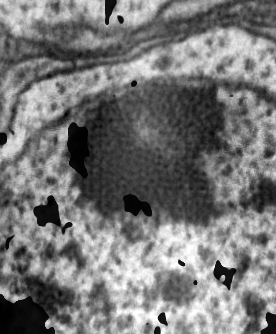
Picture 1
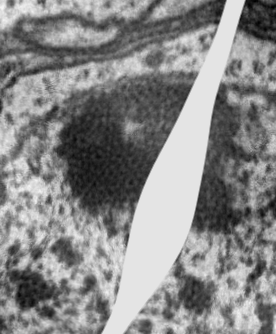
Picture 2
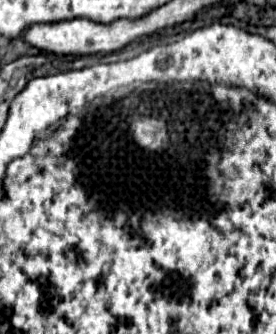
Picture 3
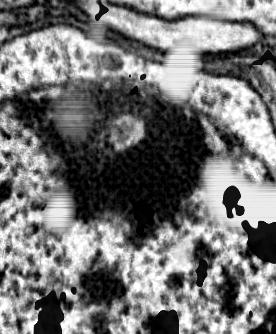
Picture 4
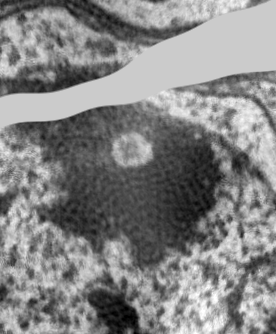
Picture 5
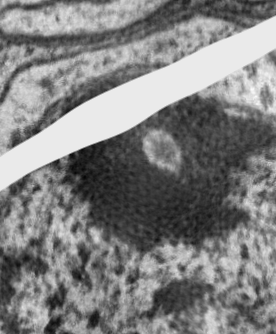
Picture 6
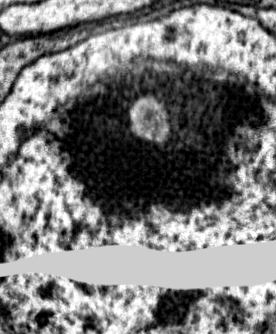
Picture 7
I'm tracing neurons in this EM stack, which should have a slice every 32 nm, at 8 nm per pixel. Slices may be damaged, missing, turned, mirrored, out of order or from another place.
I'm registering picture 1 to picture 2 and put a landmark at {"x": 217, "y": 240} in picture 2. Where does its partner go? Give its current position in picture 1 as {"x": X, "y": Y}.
{"x": 196, "y": 232}

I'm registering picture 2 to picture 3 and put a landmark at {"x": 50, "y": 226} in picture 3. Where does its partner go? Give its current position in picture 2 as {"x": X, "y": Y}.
{"x": 46, "y": 224}

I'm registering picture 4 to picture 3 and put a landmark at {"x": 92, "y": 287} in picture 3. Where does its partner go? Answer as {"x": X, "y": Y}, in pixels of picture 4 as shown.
{"x": 183, "y": 287}

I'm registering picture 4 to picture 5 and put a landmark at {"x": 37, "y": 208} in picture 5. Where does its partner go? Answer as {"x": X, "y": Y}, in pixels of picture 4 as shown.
{"x": 33, "y": 197}

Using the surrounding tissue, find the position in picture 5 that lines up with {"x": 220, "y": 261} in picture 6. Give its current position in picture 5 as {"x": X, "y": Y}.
{"x": 72, "y": 259}

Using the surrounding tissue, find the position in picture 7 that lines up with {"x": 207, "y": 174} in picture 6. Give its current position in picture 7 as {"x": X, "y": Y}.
{"x": 195, "y": 148}

